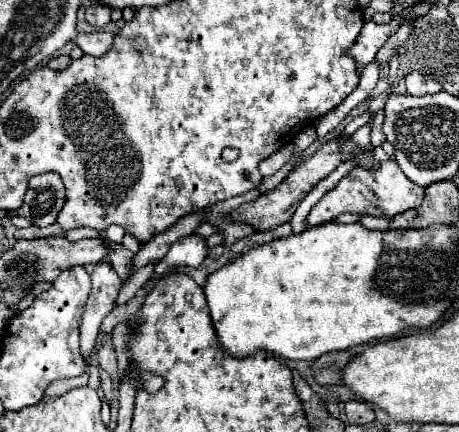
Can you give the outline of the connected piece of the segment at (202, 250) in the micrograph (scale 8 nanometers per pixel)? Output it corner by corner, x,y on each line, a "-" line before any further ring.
191,234
191,236
179,238
175,244
171,244
167,256
155,266
155,272
163,276
175,266
197,268
205,260
205,254
207,254
207,244
201,236

